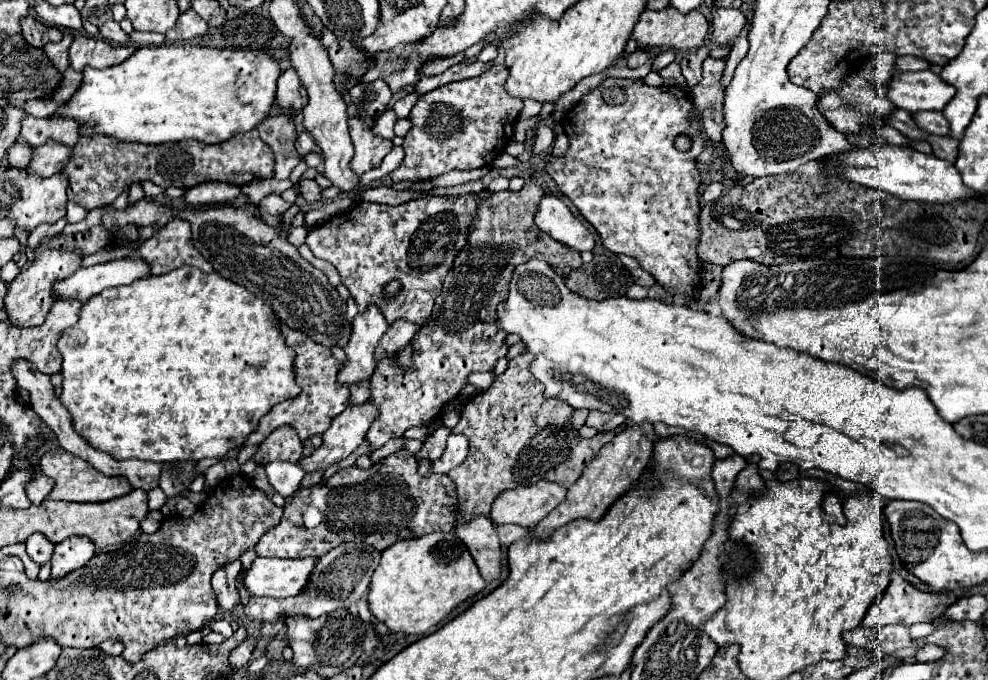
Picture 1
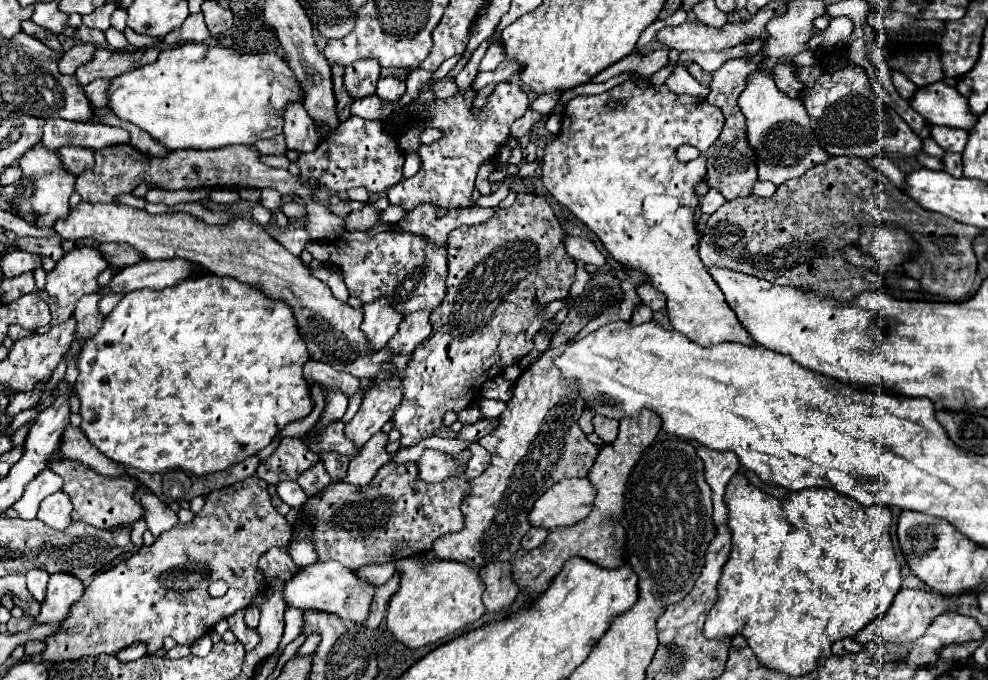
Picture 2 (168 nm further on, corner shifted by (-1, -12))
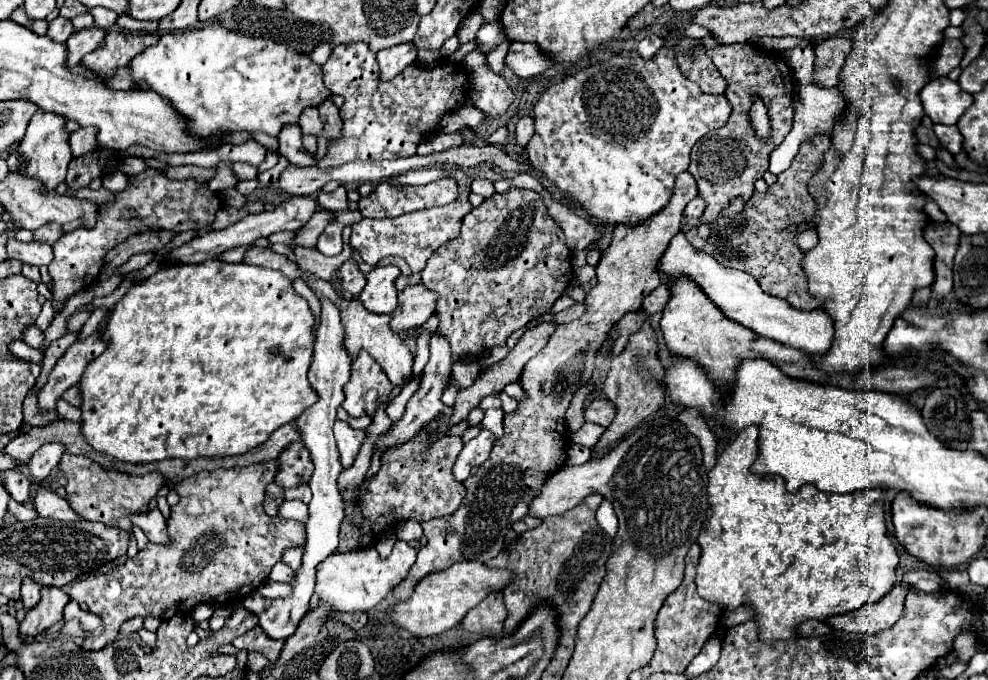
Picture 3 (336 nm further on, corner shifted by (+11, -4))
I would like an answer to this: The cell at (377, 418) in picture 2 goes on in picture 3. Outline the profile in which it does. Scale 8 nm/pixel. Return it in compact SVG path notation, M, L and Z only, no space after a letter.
M360 352L358 358L352 360L352 376L350 382L344 386L346 400L342 408L358 418L358 416L372 416L380 404L390 396L392 384L380 364L368 354Z

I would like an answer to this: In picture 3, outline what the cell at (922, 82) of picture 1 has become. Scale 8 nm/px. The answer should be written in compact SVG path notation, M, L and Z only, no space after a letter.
M936 76L920 90L920 100L934 124L954 126L972 104L972 94L964 92L954 80Z

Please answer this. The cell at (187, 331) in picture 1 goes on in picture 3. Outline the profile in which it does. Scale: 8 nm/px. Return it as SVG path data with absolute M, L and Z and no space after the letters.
M210 260L204 264L182 264L182 266L166 266L160 268L154 276L144 280L138 286L132 286L130 292L114 306L110 322L104 330L104 340L108 340L108 348L88 364L80 384L82 384L82 434L88 444L96 450L114 456L122 462L158 462L164 458L200 458L200 456L232 456L244 454L250 448L258 448L268 440L268 436L290 420L298 418L306 408L310 408L318 396L308 382L308 368L312 362L314 350L314 314L308 302L296 294L292 288L292 280L286 278L278 270L250 266L250 264L232 264L222 260Z

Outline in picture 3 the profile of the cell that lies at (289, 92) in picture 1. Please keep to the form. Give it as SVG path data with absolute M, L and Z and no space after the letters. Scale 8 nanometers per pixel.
M286 126L280 136L278 136L278 150L280 154L288 160L290 166L298 166L298 168L308 168L308 166L316 166L316 156L308 154L302 146L302 132L300 126Z

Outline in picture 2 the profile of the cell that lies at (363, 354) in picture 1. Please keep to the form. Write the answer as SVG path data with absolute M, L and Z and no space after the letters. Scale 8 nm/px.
M376 300L364 304L362 308L364 308L364 320L360 330L368 338L370 346L378 352L398 330L398 324L402 322L402 314L394 312L386 300Z

